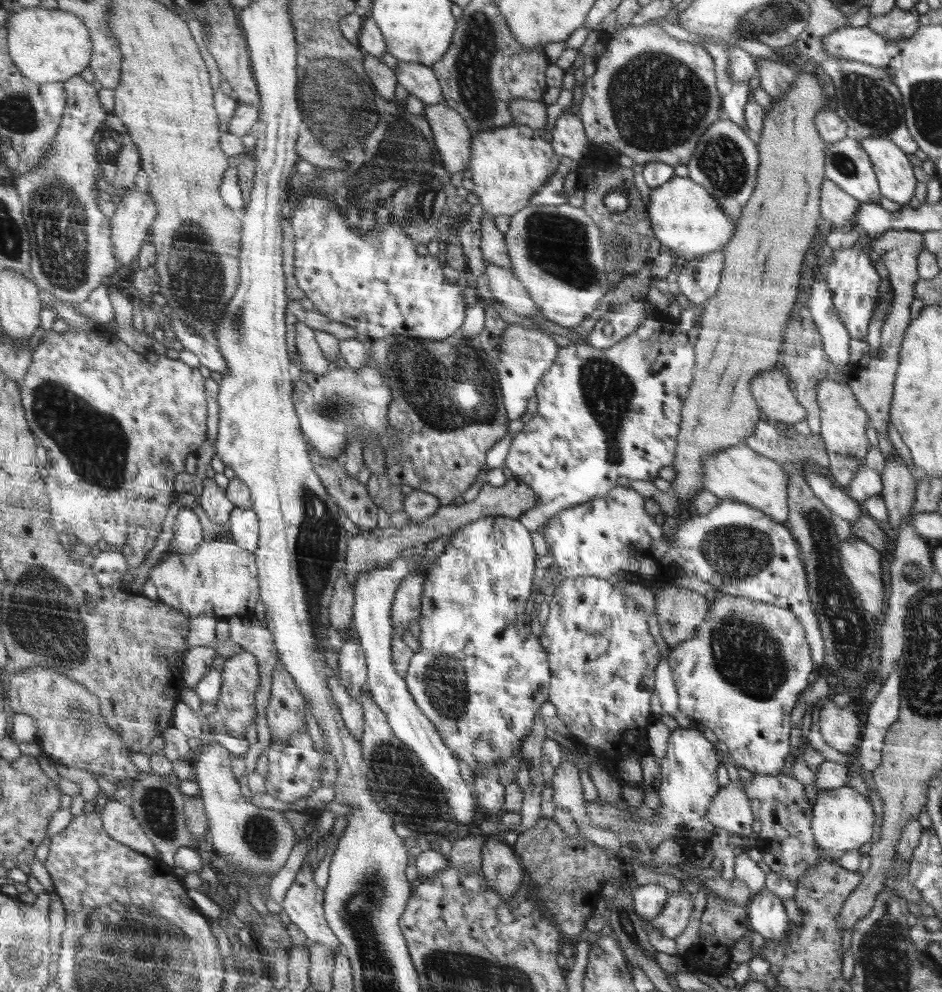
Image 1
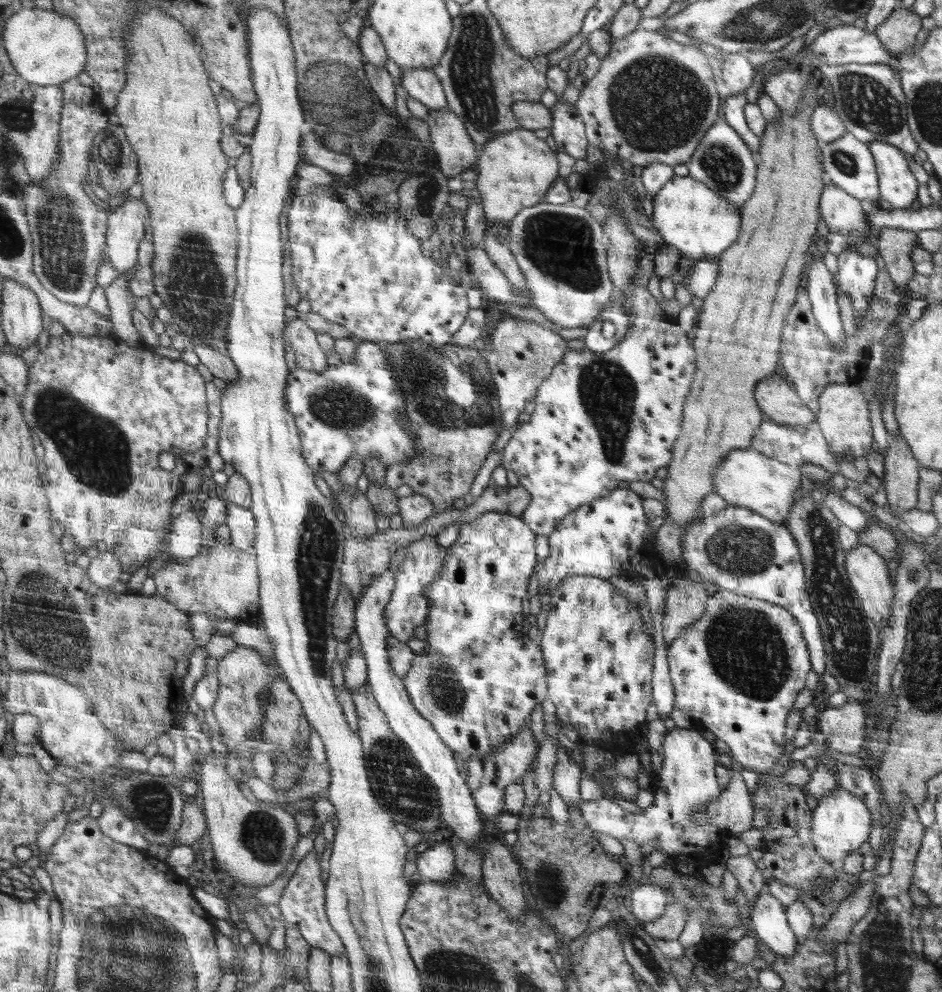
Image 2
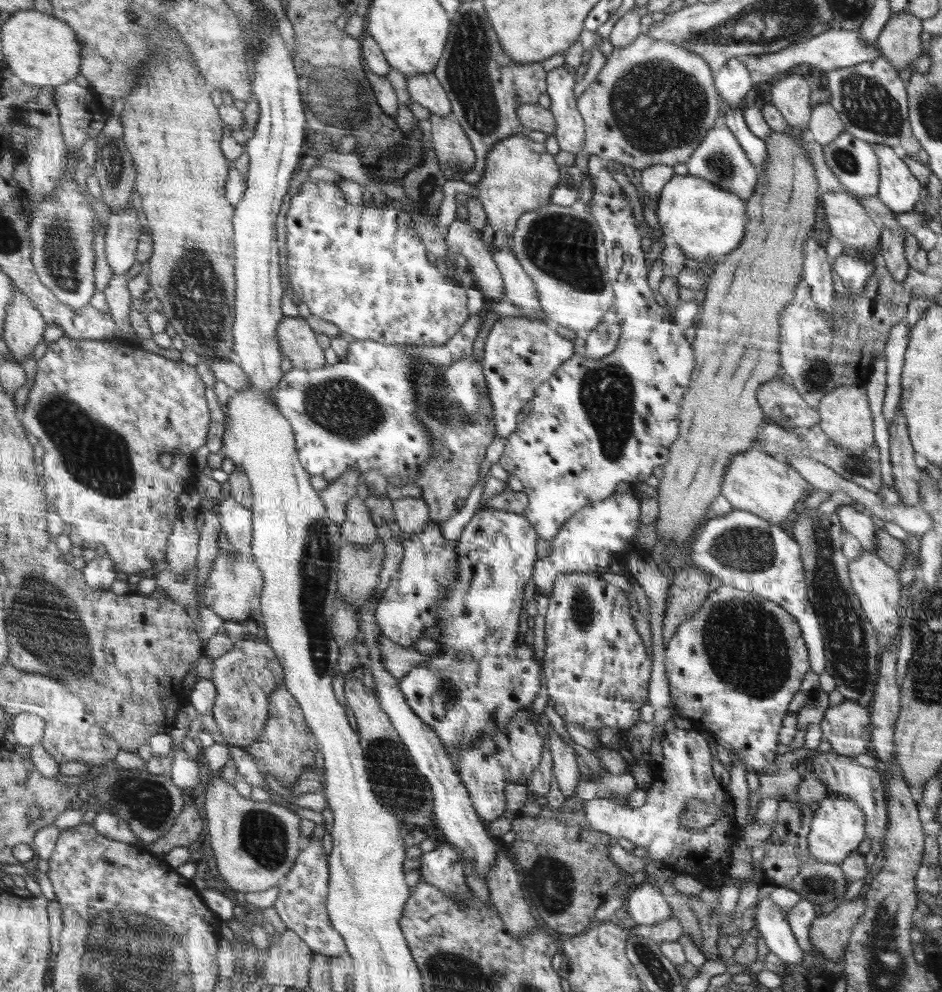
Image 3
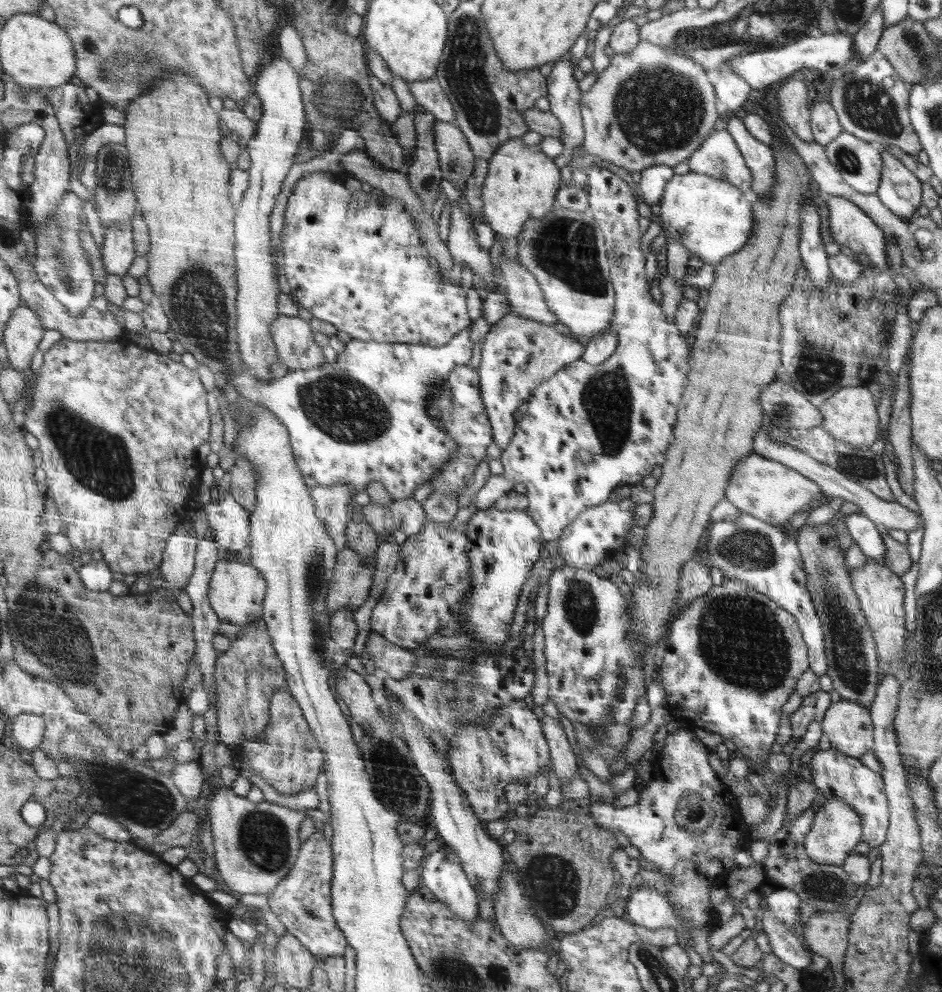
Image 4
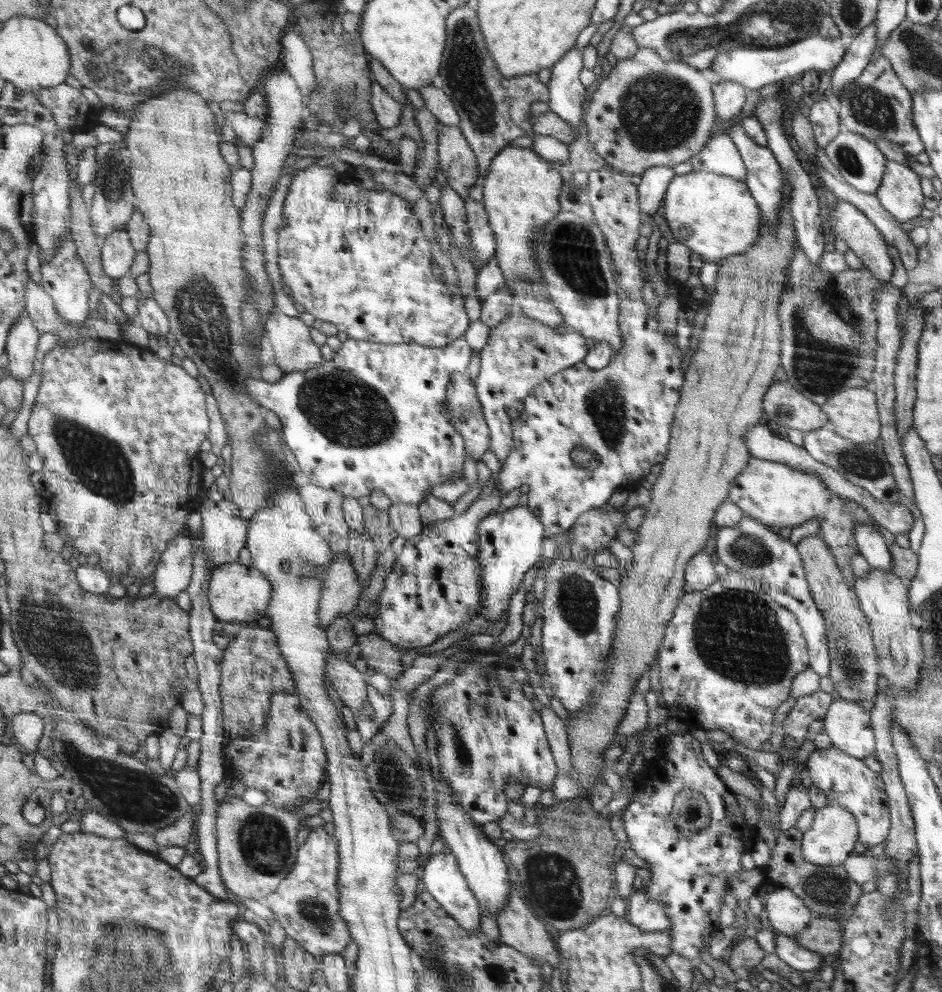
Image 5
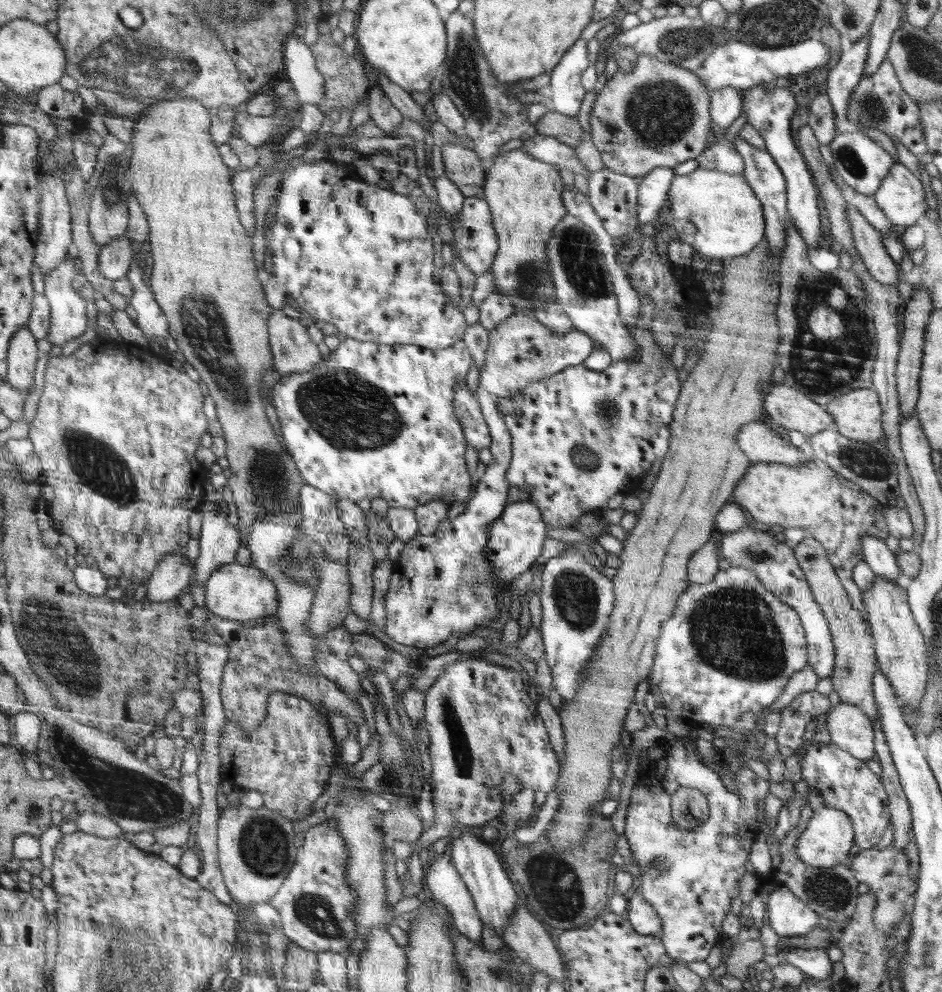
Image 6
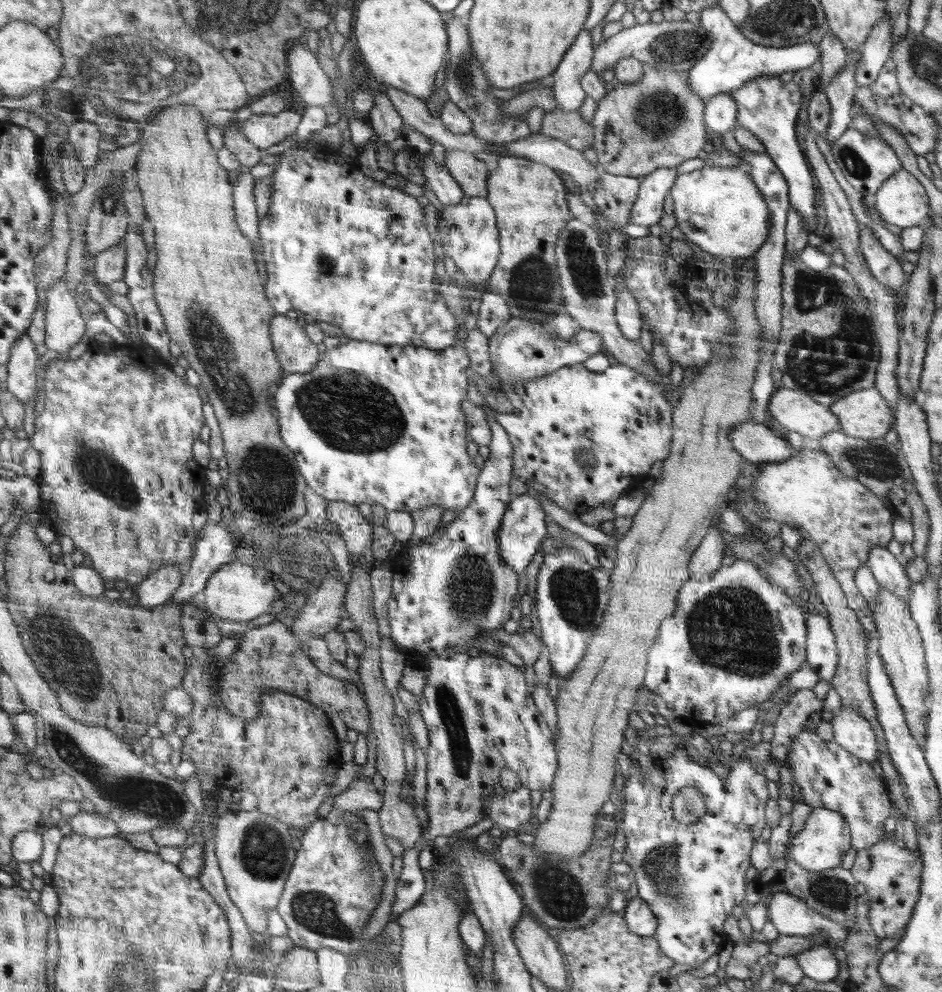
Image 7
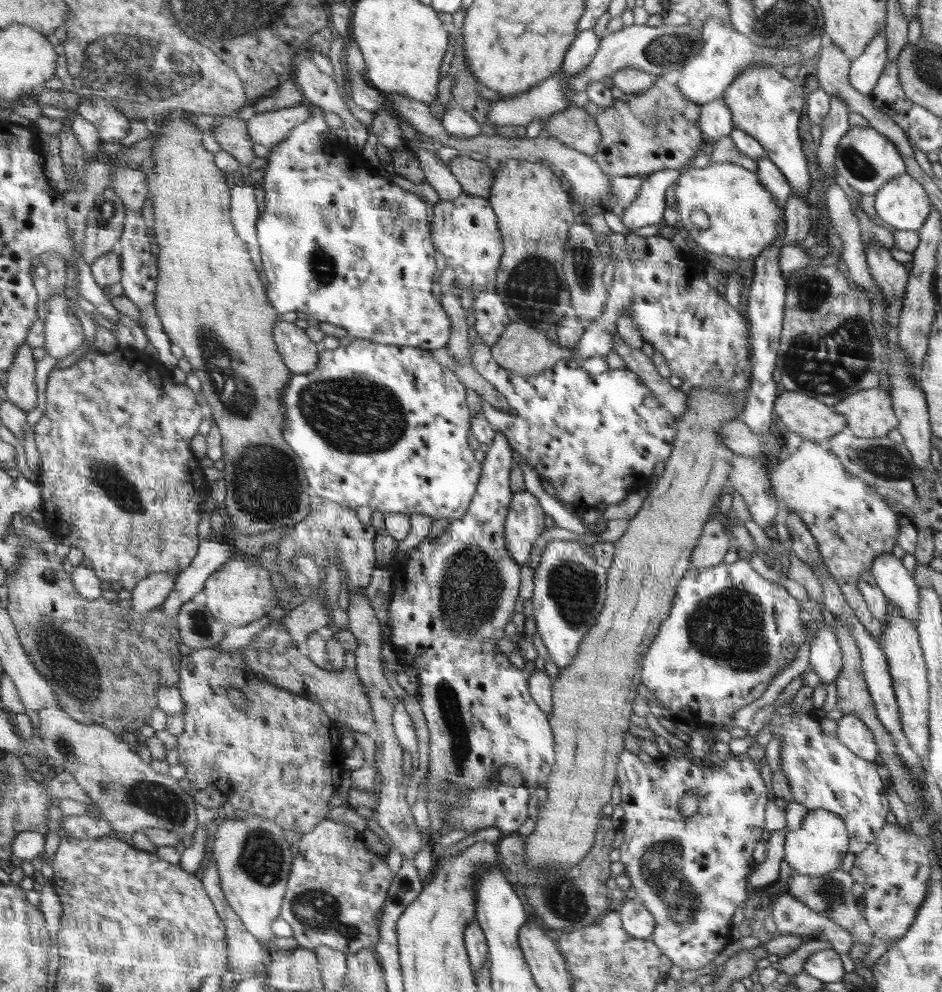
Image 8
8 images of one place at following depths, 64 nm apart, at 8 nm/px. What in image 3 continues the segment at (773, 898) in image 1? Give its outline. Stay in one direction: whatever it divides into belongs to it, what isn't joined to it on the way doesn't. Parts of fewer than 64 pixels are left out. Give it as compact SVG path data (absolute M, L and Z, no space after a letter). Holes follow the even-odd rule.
M771 898L757 902L754 907L755 927L766 946L785 963L799 963L805 955L799 947L786 917Z

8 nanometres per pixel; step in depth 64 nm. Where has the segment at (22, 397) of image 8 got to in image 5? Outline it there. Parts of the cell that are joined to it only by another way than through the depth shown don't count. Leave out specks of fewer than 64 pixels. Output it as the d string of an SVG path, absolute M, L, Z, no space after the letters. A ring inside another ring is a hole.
M29 311L18 321L10 331L7 354L10 365L8 371L26 382L34 374L34 364L39 357L38 346L42 338L41 330L34 322Z

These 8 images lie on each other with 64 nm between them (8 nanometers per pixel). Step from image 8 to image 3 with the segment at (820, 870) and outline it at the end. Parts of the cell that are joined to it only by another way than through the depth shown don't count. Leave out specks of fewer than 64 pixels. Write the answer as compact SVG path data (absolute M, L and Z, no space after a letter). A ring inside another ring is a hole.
M844 795L826 796L814 811L808 834L810 854L819 861L840 864L866 838L866 814L854 799Z

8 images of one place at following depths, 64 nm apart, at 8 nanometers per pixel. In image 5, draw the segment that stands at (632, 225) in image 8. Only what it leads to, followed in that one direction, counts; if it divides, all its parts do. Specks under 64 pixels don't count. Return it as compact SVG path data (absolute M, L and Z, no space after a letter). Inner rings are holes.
M653 166L641 174L638 190L641 193L642 218L649 219L663 206L666 189L674 177L673 167L669 166Z

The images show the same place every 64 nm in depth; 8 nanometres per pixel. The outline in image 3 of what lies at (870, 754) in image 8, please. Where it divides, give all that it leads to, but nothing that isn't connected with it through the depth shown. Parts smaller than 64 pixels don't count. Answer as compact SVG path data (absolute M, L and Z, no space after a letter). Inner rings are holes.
M846 699L839 706L826 709L819 725L832 750L854 757L869 752L872 747L871 720L872 715L866 707Z

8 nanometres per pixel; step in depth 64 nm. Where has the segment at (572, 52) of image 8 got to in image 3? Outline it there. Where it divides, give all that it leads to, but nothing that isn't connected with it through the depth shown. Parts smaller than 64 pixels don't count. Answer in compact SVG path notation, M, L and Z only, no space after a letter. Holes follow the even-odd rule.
M562 65L550 70L548 76L548 95L550 96L552 104L549 110L554 116L556 122L556 132L552 136L556 138L556 141L560 146L560 151L566 151L572 153L573 155L577 155L582 152L582 149L584 149L586 130L583 119L581 118L577 108L577 99L574 97L574 85L576 83L574 78L575 75L567 72Z

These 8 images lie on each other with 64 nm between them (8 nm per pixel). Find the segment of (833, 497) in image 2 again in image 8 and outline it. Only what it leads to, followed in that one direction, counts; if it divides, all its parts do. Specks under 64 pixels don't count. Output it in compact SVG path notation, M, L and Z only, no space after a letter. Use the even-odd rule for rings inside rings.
M880 554L871 568L871 576L892 606L895 606L906 620L916 624L918 616L920 616L920 611L917 610L920 587L914 583L912 574L903 566L903 562L895 558L893 554Z

